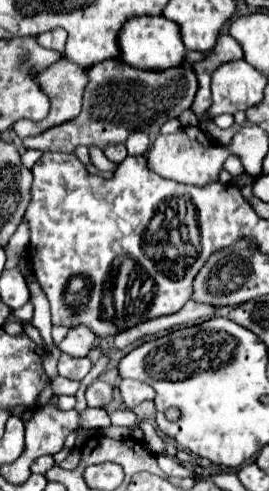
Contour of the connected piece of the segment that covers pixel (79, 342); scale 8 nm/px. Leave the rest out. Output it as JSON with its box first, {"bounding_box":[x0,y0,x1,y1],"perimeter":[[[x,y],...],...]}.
{"bounding_box":[59,326,95,358],"perimeter":[[[77,326],[77,328],[73,328],[73,330],[67,332],[67,336],[63,338],[63,342],[59,344],[59,350],[65,352],[65,354],[69,354],[69,356],[73,356],[73,358],[83,358],[91,350],[93,340],[95,340],[95,336],[91,332],[87,332],[85,326],[83,328]]]}

